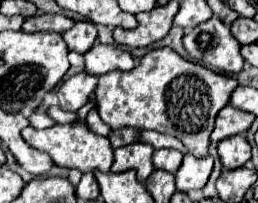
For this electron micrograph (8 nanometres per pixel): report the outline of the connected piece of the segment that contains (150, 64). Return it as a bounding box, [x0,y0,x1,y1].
[97,47,237,155]

